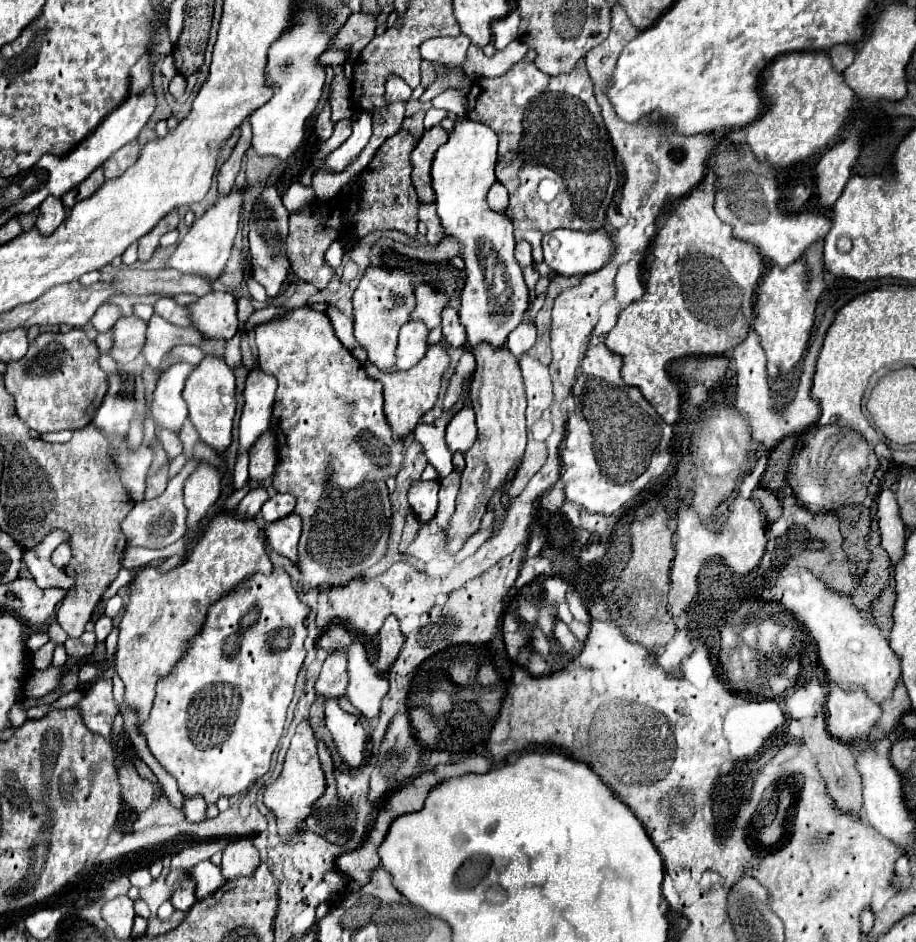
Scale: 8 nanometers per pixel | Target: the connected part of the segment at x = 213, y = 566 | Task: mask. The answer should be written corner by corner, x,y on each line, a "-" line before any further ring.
217,514
205,534
195,542
181,566
171,572
145,568
137,574
131,586
131,600
119,624
119,670
127,690
127,706
137,716
137,732
151,712
155,698
155,684
167,676
171,668
183,658
191,640
201,632
209,606
215,596
227,596
239,584
255,574
269,576
273,564
265,550
265,538
255,520
239,520
233,514

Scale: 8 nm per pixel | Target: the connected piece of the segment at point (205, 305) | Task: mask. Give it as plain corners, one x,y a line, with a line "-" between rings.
209,292
187,306
191,326
205,338
231,338
237,332
237,302
229,292

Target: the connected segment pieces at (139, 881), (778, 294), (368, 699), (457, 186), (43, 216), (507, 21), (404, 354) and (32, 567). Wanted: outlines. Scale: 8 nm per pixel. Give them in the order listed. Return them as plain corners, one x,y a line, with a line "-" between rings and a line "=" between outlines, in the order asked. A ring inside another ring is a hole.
137,868
137,870
133,870
131,874
129,874
130,883
133,886
137,886
137,888
143,888
143,886
149,886
151,884
151,872
149,872
149,868
=
823,240
811,244
803,258
789,264
785,270
779,266
771,266
767,276
757,288
757,302
755,302
755,320
753,328
761,338
761,346
767,354
767,372
771,378
779,374
787,374
803,356
809,334
815,322
815,308
821,292
825,290
823,282
=
353,638
353,642
347,648
347,698
351,704
369,720
379,714
379,704
383,696
389,690
385,674
381,674
369,660
365,646
359,638
=
457,116
455,126
449,132
449,140
435,154
431,180
441,226
455,242
461,244
461,258
465,262
467,280
461,294
459,318
467,330
467,342
489,342
499,348
505,344
507,334
523,320
529,304
529,290
523,282
523,272
513,258
513,224
505,214
493,212
487,206
487,192
495,184
495,162
495,132
485,124
471,122
465,116
-
493,286
509,286
509,308
505,312
501,312
499,304
493,300
=
47,198
43,204
41,204
41,208
39,208
39,216
37,216
37,222
35,222
35,226
39,228
39,232
43,232
43,234
51,234
61,222
63,222
63,218
67,216
67,208
63,206
63,202
59,200
59,198
=
511,10
503,20
495,20
491,26
493,26
493,46
497,50
503,50
509,42
517,40
519,12
=
409,320
399,334
397,344
397,370
409,370
415,366
427,352
427,334
429,330
421,320
=
51,530
35,548
23,552
23,562
41,588
61,588
67,592
73,586
73,578
59,572
51,562
53,550
65,542
69,542
69,538
63,530

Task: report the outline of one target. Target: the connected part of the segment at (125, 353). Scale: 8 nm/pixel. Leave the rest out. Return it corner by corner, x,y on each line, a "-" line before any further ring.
135,316
121,318
113,326
113,346
107,352
117,364
127,364
135,360
141,352
141,346
145,344
145,322
141,322

